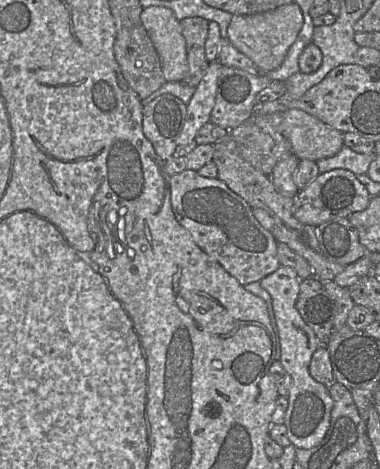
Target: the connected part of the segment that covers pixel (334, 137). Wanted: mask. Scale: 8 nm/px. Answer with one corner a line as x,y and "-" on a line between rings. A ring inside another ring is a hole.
300,109
282,113
280,133
290,142
299,159
317,162
335,156
344,144
344,133
323,123

